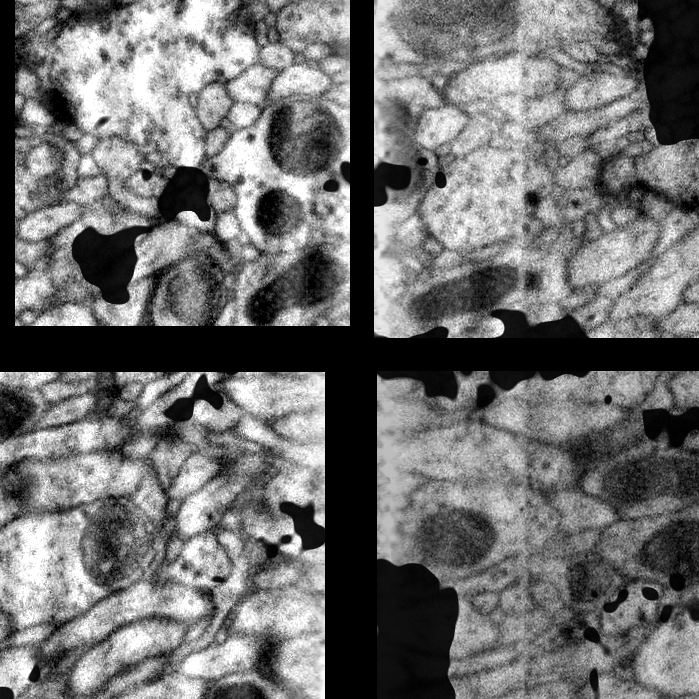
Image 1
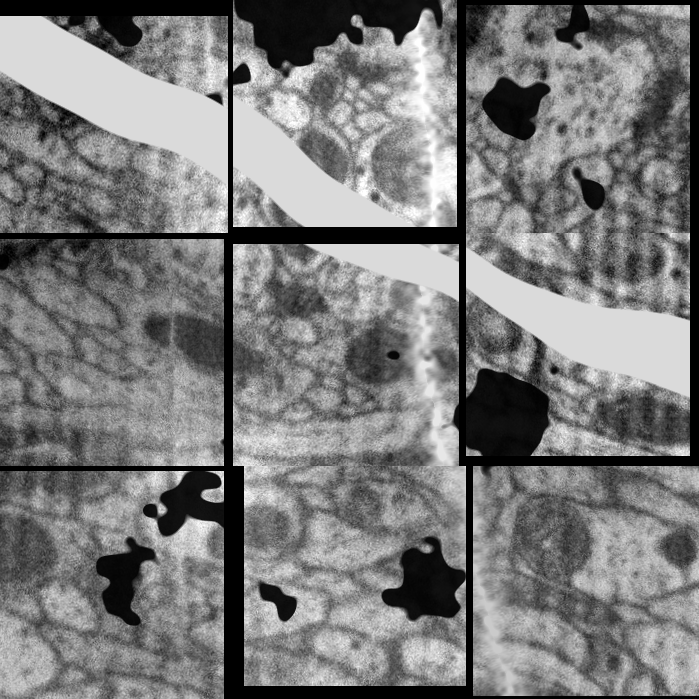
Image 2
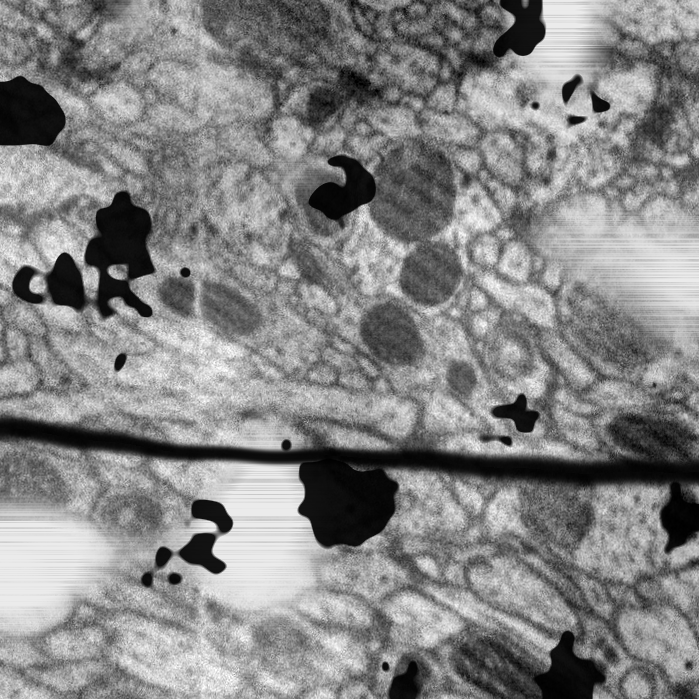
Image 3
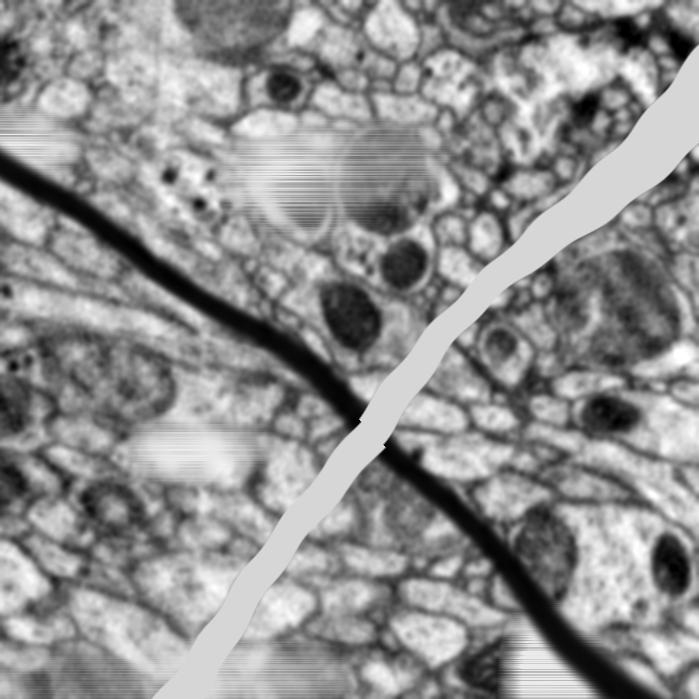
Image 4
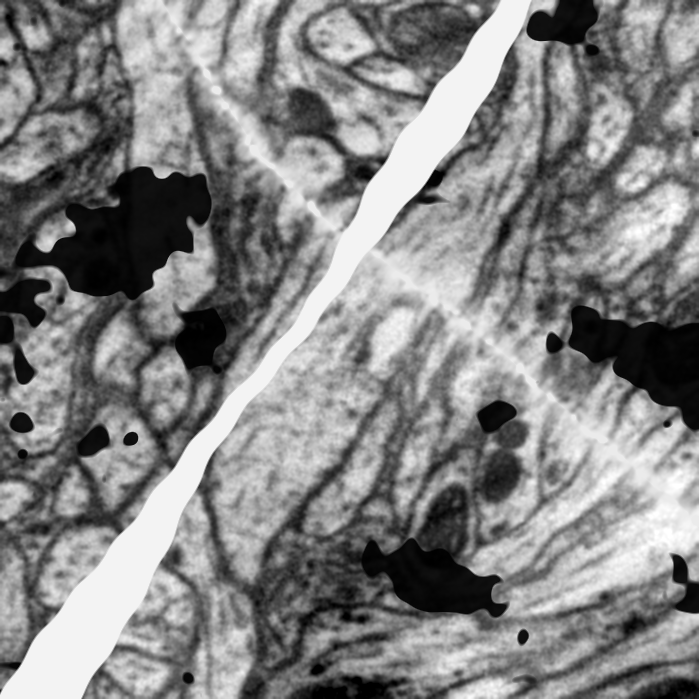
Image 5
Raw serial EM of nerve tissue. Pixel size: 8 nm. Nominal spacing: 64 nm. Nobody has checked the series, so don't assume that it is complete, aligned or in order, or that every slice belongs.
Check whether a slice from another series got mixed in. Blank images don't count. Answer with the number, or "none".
5

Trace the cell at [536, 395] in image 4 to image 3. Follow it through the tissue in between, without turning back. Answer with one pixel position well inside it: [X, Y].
[579, 430]

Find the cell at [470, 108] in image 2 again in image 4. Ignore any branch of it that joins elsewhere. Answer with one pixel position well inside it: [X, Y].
[414, 109]

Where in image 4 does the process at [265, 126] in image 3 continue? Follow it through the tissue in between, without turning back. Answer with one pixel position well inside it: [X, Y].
[264, 125]

